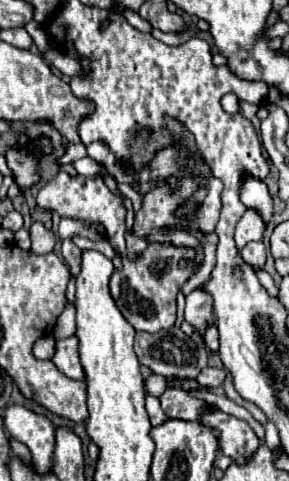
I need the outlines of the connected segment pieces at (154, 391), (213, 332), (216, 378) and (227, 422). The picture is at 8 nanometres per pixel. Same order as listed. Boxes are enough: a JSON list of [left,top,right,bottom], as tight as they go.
[[145,373,167,397],[205,323,219,351],[197,367,225,389],[199,407,259,465]]

